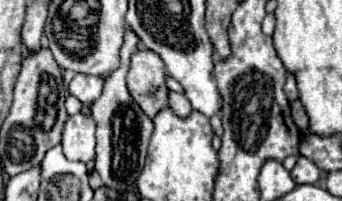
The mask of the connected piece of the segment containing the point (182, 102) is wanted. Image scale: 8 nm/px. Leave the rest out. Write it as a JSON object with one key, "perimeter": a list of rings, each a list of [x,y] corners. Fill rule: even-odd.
{"perimeter":[[[169,91],[169,107],[179,117],[187,117],[191,113],[191,103],[187,101],[187,97],[183,93],[177,93],[177,91]]]}

